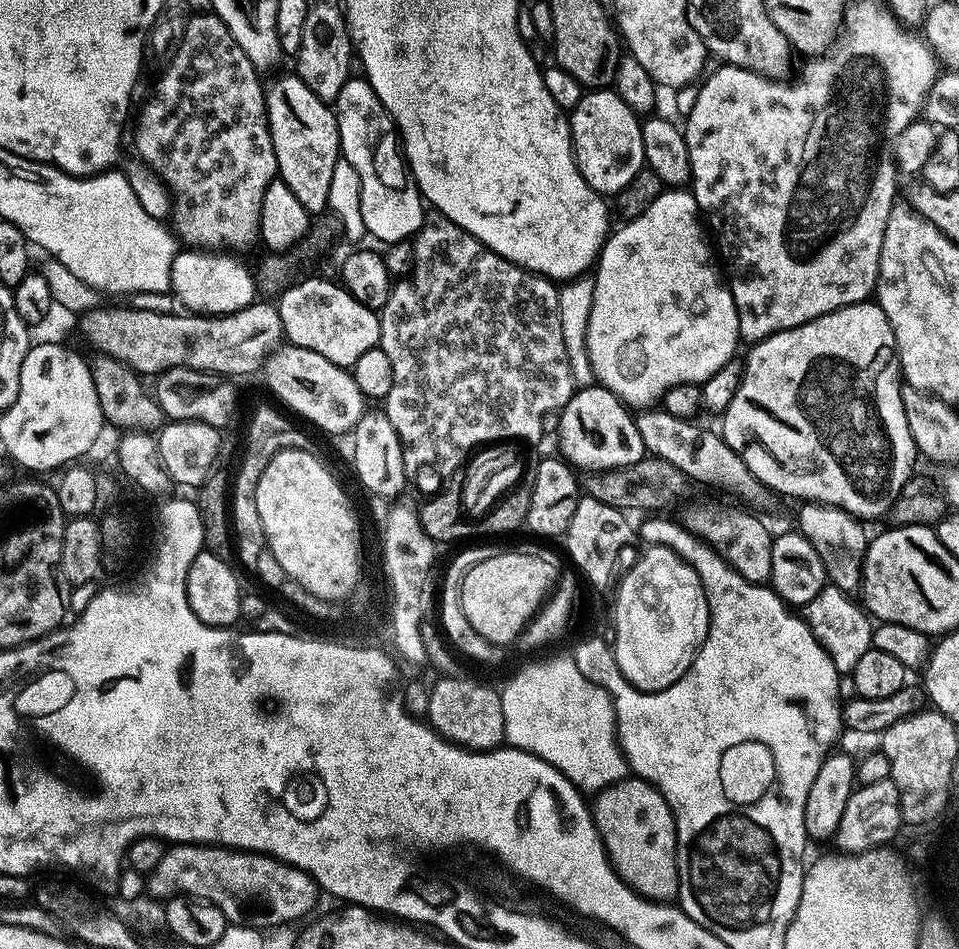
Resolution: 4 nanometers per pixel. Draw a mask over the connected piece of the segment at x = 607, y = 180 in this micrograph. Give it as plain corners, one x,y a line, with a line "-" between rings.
588,90
578,102
578,106
571,109
570,123
572,125
572,154
576,157
576,165
586,178
586,182
593,190
605,198
615,197
617,192
645,167
644,151
642,150
641,117
631,109
613,90

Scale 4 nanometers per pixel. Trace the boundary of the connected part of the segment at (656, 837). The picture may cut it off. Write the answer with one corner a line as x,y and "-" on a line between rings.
625,778
603,792
597,792
591,805
592,820
608,851
608,860
612,869
625,880
632,889
647,900
672,902
680,895
678,862
676,861
676,823
672,817
666,798
653,784
647,784
639,778

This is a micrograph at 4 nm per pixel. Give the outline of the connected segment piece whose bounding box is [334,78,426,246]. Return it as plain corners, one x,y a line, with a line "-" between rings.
359,79
347,80
334,102
340,155
354,166
361,180
362,221
367,235
381,240
384,246
399,240
412,240
426,219
426,204
408,171
396,124
367,79

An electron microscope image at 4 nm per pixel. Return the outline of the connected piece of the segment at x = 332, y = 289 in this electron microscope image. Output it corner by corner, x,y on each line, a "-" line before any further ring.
301,279
293,288
287,288
280,293
278,309
287,343
296,348
314,350
314,354
322,354
322,358
334,362
339,368
351,369
352,364
358,362
362,354
366,354
366,350
379,345
380,318
373,309
362,306
362,302
355,300
347,288
336,284
331,284
328,280

